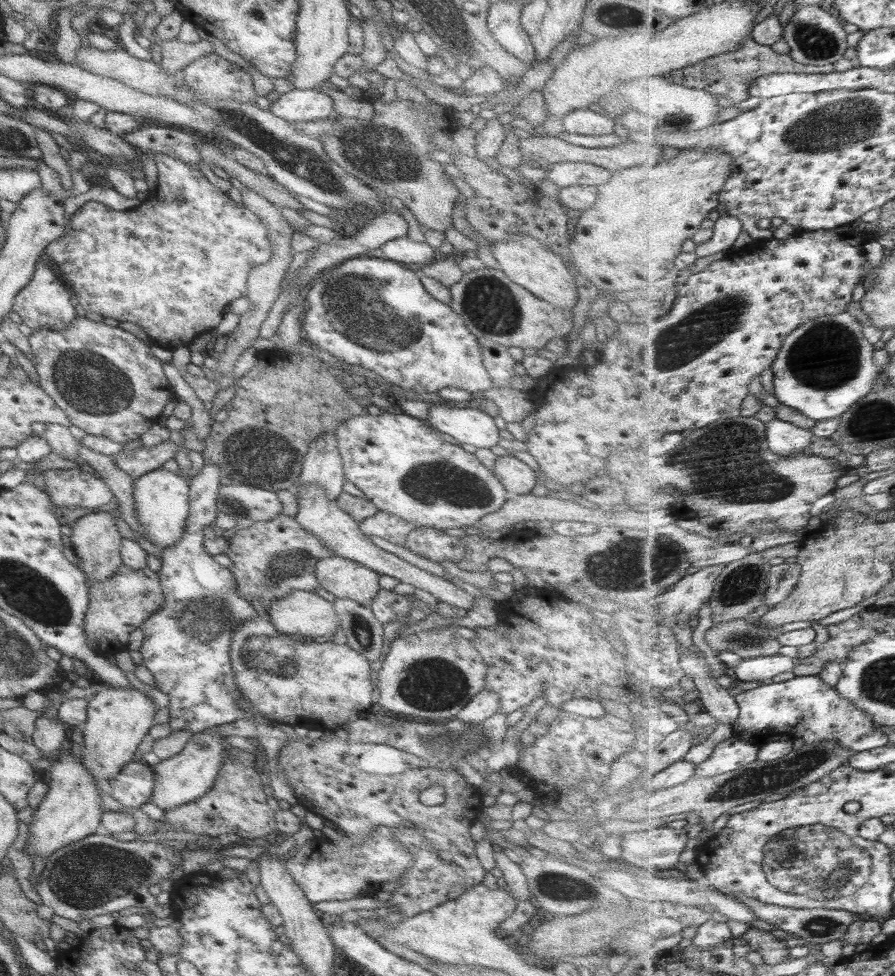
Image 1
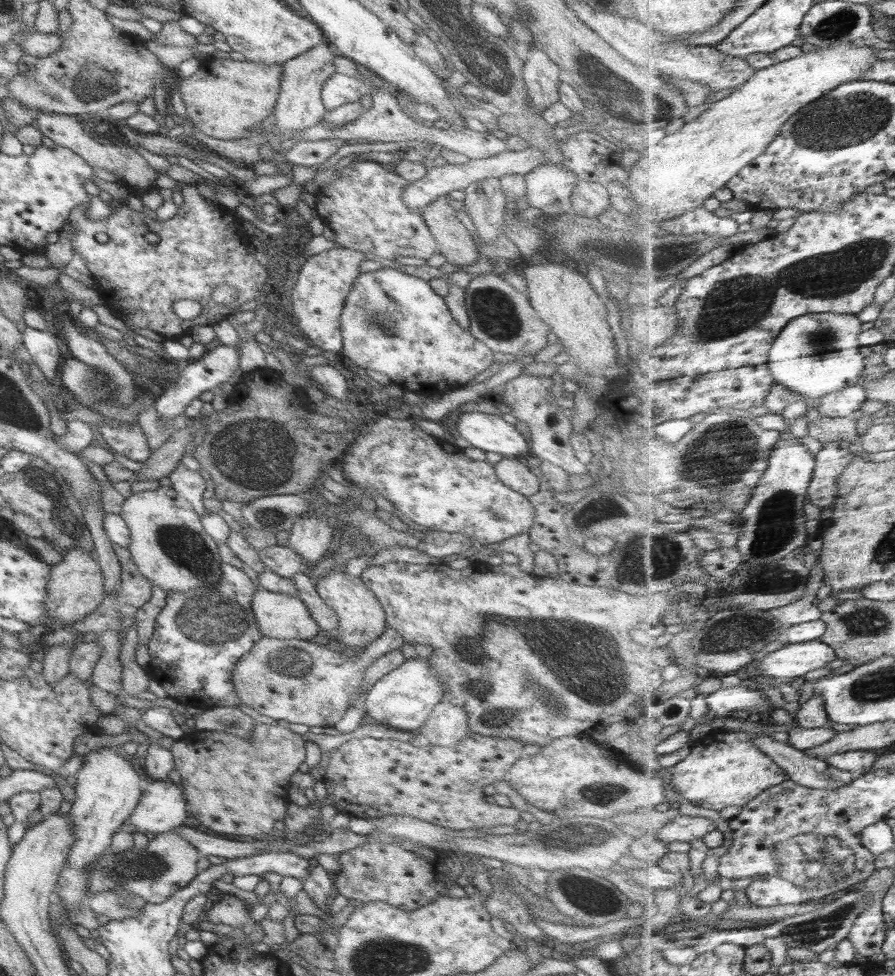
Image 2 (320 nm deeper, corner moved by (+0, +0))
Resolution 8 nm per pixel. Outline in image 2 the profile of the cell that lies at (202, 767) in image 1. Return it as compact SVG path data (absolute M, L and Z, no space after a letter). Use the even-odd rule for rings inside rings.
M166 780L143 787L137 806L126 819L132 832L161 834L189 823L187 802L180 785Z

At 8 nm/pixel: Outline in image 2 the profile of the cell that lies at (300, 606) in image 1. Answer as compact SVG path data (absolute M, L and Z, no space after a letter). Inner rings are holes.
M257 588L250 609L257 632L267 638L307 641L319 632L299 598Z

